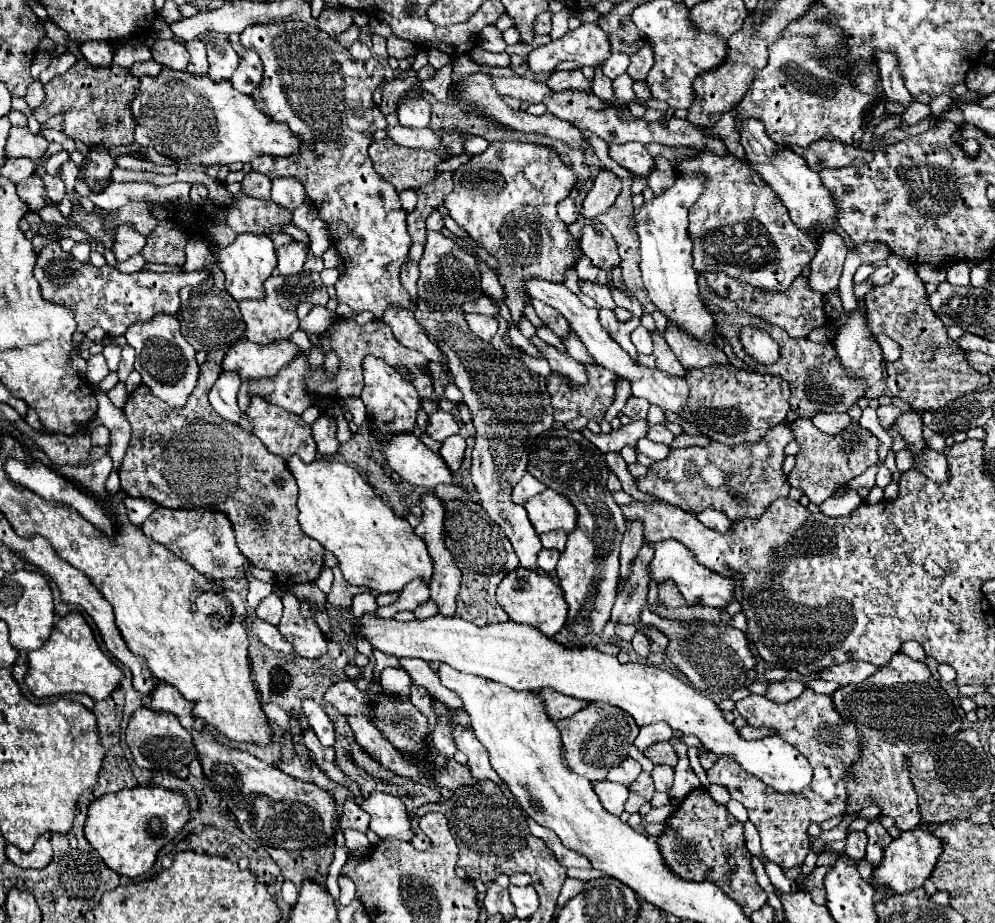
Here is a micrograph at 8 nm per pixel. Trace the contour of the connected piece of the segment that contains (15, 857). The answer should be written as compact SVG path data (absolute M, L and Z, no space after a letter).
M40 836L32 848L32 852L22 852L20 848L8 844L6 858L20 868L46 868L52 860L52 846L48 836Z

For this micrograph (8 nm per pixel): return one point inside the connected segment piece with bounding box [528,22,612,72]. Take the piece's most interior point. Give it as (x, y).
(587, 45)

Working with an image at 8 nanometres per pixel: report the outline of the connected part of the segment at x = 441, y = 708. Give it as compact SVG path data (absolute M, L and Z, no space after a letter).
M434 700L432 708L438 714L438 724L436 724L436 732L434 732L432 742L440 750L442 756L454 756L456 744L452 740L452 726L450 726L450 716L452 714L450 714L450 708L440 700Z

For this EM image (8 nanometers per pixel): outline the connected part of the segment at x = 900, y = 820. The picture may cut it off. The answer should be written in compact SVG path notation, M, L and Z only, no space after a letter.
M896 652L886 666L882 666L874 676L866 678L862 684L848 684L844 688L838 688L832 694L832 702L840 716L846 718L846 722L854 722L864 736L862 760L848 770L854 778L848 780L850 800L846 812L858 812L868 804L876 804L880 806L884 816L894 818L894 826L898 830L906 832L910 828L916 828L920 824L920 816L916 808L916 792L914 786L910 786L910 774L906 772L906 756L910 756L910 752L924 752L938 736L954 734L962 728L962 720L956 714L950 696L940 686L940 682L934 680L932 672L924 662L912 660L904 652Z

